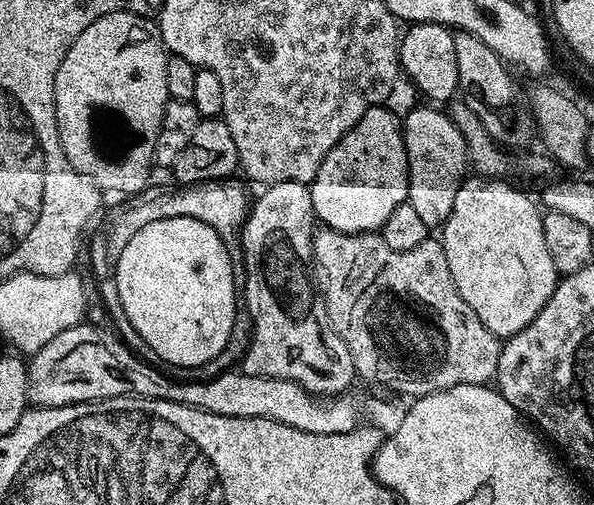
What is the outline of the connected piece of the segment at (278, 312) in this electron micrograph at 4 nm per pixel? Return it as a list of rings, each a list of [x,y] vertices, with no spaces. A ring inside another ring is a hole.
[[[276,182],[275,184],[263,187],[261,189],[262,197],[253,201],[252,207],[246,217],[246,224],[242,227],[242,250],[246,253],[246,272],[247,282],[244,295],[245,307],[252,310],[252,319],[254,322],[254,333],[250,335],[250,345],[246,348],[246,355],[240,361],[241,371],[248,374],[256,374],[257,376],[271,376],[272,378],[288,378],[292,382],[296,382],[300,386],[304,386],[304,390],[315,394],[342,394],[347,391],[346,388],[353,380],[356,380],[354,363],[352,362],[352,354],[348,354],[348,346],[339,343],[335,348],[329,348],[326,340],[322,337],[322,328],[318,325],[318,320],[314,317],[314,284],[310,281],[310,276],[306,273],[306,268],[298,260],[311,259],[314,251],[314,233],[316,231],[316,217],[314,215],[314,207],[312,206],[312,194],[308,184],[300,182]]]

